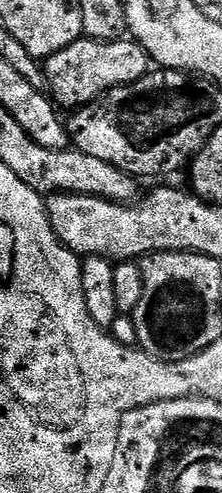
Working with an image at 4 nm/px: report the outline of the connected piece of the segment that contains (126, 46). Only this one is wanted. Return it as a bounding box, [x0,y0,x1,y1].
[43,39,151,111]

